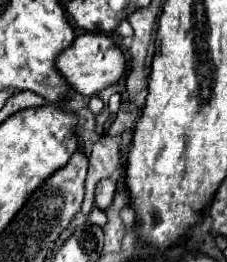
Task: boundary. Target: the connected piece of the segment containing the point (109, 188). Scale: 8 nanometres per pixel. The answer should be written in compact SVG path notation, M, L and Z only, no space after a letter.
M100 180L98 186L96 186L96 206L106 210L112 200L114 200L114 194L116 194L116 184L112 180Z

